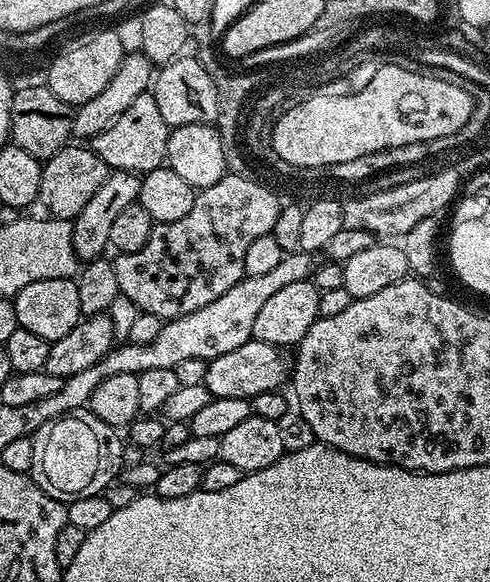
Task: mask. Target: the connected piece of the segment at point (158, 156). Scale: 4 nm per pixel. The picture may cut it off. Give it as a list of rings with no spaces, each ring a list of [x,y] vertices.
[[[148,92],[137,96],[137,100],[133,100],[125,112],[121,112],[113,128],[90,139],[89,146],[112,171],[142,176],[149,170],[160,169],[166,163],[171,132],[172,127],[167,126],[165,116],[161,116],[161,108],[157,108],[154,93]]]

